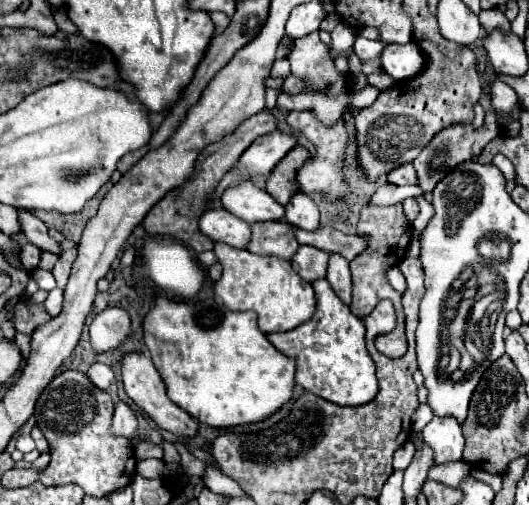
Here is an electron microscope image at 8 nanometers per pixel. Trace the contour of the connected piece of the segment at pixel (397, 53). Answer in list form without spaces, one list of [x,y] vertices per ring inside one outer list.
[[[413,42],[403,46],[387,44],[381,52],[381,68],[397,82],[407,80],[407,78],[413,78],[417,72],[421,72],[423,54]]]

